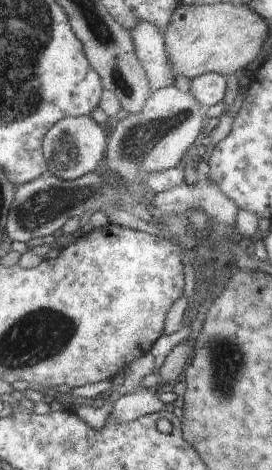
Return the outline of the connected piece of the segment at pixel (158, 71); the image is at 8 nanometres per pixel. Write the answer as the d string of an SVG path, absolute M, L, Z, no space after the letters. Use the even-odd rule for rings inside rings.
M137 20L129 33L134 45L134 54L146 72L152 91L168 87L175 76L167 57L166 44L159 28L147 20Z

